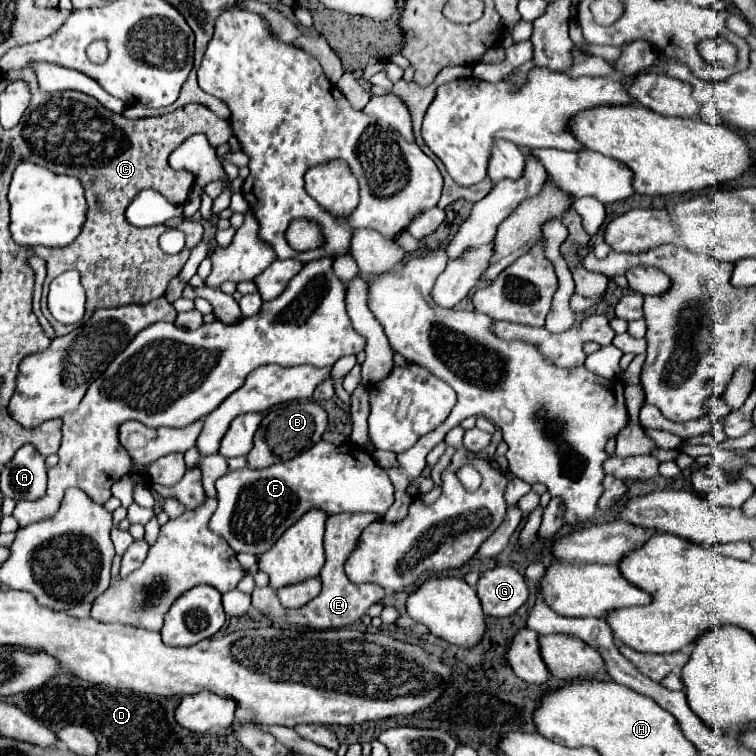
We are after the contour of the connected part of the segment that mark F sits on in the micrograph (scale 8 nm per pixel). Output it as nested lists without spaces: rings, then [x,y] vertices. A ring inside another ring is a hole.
[[[318,442],[310,450],[298,454],[292,460],[278,462],[264,470],[252,470],[248,466],[226,472],[216,482],[216,496],[218,508],[210,518],[210,530],[220,534],[234,552],[250,552],[254,556],[264,554],[274,542],[308,510],[318,508],[326,514],[340,514],[340,512],[387,512],[394,502],[394,486],[384,468],[380,468],[374,458],[356,444],[356,454],[346,448],[338,448],[332,442]]]

